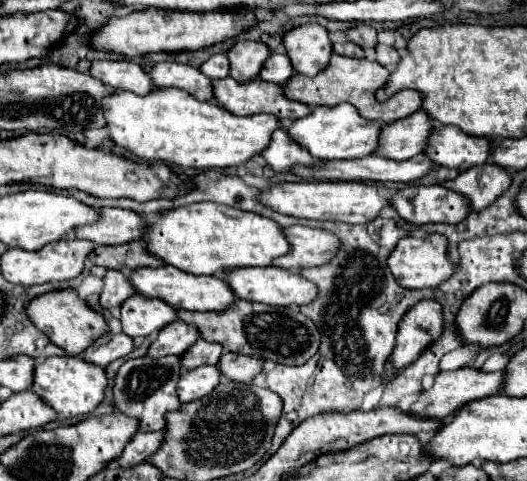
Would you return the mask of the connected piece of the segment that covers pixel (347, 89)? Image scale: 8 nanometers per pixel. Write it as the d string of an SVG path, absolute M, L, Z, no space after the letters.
M332 54L330 58L330 64L318 72L314 78L308 78L308 76L302 76L302 74L294 74L288 82L286 82L286 96L290 100L298 100L298 102L304 102L308 104L310 108L316 108L316 106L338 106L342 102L350 102L358 108L358 112L362 112L364 118L368 120L376 120L380 124L390 124L390 122L396 122L400 118L406 118L410 114L414 114L416 110L422 108L422 94L418 90L402 90L398 94L394 94L392 98L388 98L386 102L378 102L374 92L378 88L382 88L382 84L386 84L390 72L378 64L378 62L372 62L372 60L358 60L358 58L346 58L346 56L340 56L340 54Z

